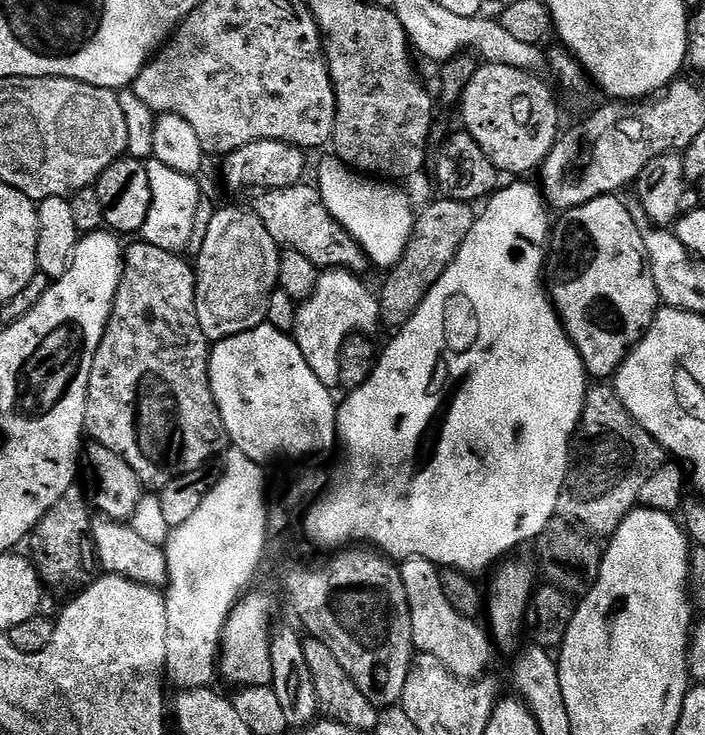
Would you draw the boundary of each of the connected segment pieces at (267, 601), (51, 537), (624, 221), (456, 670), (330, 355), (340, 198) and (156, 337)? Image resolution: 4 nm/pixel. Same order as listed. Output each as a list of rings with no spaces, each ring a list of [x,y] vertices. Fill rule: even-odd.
[[[252,590],[237,604],[228,616],[224,636],[220,640],[219,675],[222,680],[235,686],[250,684],[271,685],[271,638],[274,629],[272,622],[272,600],[262,593]]]
[[[73,486],[54,502],[54,506],[38,522],[38,526],[33,530],[30,537],[32,544],[31,559],[34,561],[36,571],[40,573],[40,579],[45,585],[52,588],[76,588],[72,590],[83,590],[97,579],[98,561],[92,546],[92,522],[94,519],[93,509],[90,507],[90,500],[84,497],[84,492],[80,486]]]
[[[619,195],[599,196],[590,202],[586,202],[577,208],[570,208],[567,212],[559,217],[560,225],[554,228],[554,256],[556,260],[556,269],[551,269],[550,279],[547,281],[546,287],[552,297],[552,305],[555,306],[557,314],[560,315],[561,322],[564,323],[564,329],[568,332],[568,337],[574,342],[574,346],[578,350],[578,354],[584,360],[584,370],[592,378],[612,378],[620,371],[621,364],[624,363],[628,353],[644,339],[648,328],[654,322],[657,312],[662,307],[662,301],[658,294],[658,286],[654,286],[654,278],[652,277],[652,265],[648,263],[648,251],[644,245],[644,233],[632,217],[632,208],[624,205],[620,201]]]
[[[416,556],[399,565],[402,582],[406,582],[406,598],[410,602],[410,618],[414,626],[414,642],[417,649],[426,654],[434,654],[450,674],[459,680],[474,681],[481,679],[492,660],[492,644],[489,633],[479,628],[475,619],[458,614],[454,607],[446,602],[440,581],[441,569]],[[489,640],[489,641],[488,641]],[[492,643],[492,644],[491,644]]]
[[[344,268],[321,271],[316,277],[314,294],[296,310],[294,339],[298,350],[302,350],[306,362],[310,362],[314,378],[333,390],[340,388],[338,358],[346,338],[357,334],[372,334],[382,324],[377,293],[373,289],[371,292],[360,280],[363,279],[357,273],[348,272]]]
[[[328,154],[321,162],[314,184],[320,190],[326,210],[359,242],[375,267],[377,264],[383,270],[391,270],[399,263],[412,237],[412,227],[416,225],[412,204],[400,189],[403,187],[369,178],[343,164],[335,154]]]
[[[137,243],[127,245],[122,282],[98,354],[94,354],[84,426],[95,443],[114,450],[134,466],[145,489],[159,490],[182,474],[203,469],[204,463],[216,455],[217,459],[230,441],[210,386],[210,341],[198,326],[196,269],[183,260],[183,255]]]

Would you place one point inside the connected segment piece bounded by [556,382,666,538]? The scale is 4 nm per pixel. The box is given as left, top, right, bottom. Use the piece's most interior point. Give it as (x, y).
(612, 456)

